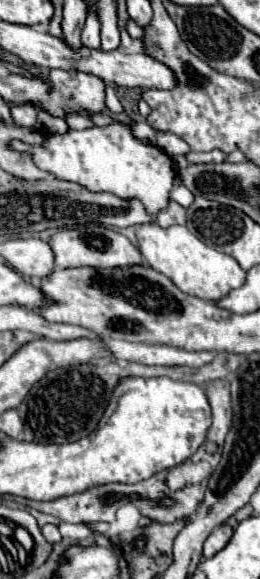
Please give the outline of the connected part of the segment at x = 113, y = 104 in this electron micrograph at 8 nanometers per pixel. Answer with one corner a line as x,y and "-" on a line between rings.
106,84
106,106
108,106
108,110
110,110
110,112
114,112
114,114
124,112
124,106
122,106
122,104
120,104
120,100
116,98
114,88
110,88
110,84

